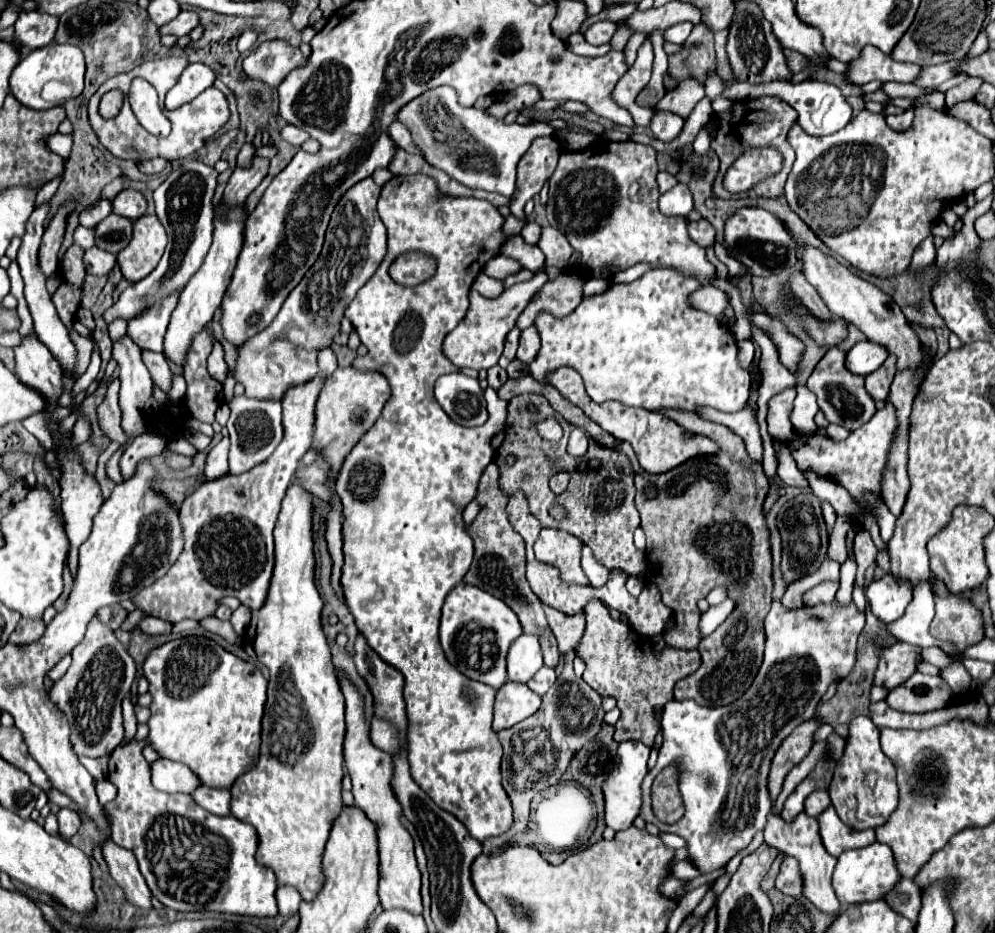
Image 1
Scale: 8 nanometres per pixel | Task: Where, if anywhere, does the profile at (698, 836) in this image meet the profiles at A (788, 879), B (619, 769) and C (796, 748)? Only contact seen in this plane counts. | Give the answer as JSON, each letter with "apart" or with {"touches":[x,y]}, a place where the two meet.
{"A":"apart","B":{"touches":[640,792]},"C":{"touches":[777,749]}}

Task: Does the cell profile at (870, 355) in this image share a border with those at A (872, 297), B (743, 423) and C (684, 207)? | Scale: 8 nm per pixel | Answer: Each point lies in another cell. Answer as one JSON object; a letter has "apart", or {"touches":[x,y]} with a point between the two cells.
{"A":{"touches":[879,344]},"B":"apart","C":"apart"}

